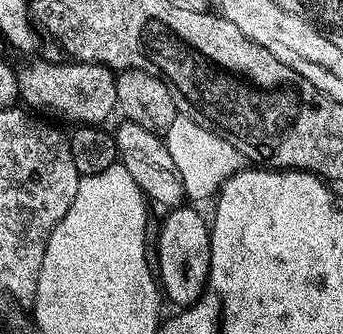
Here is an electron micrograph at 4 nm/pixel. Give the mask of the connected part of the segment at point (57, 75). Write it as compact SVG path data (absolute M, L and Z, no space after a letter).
M31 61L22 68L19 67L16 70L18 98L24 106L40 114L63 115L78 124L104 124L103 121L118 108L114 70L106 65L76 61L64 62Z

